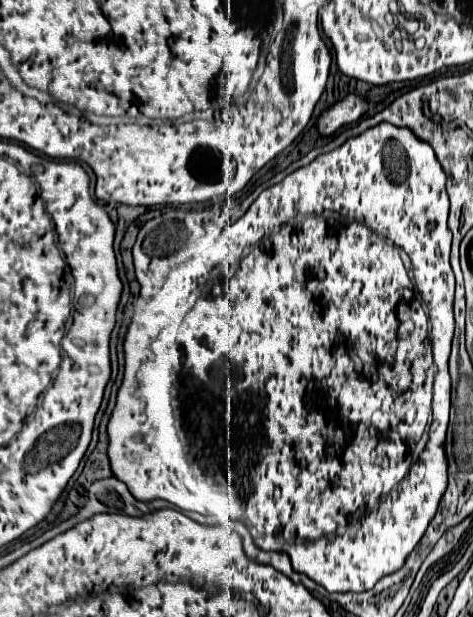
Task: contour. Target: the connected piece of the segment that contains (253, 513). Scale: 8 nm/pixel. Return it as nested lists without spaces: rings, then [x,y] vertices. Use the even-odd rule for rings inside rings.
[[[382,122],[366,130],[364,134],[346,140],[340,148],[318,156],[308,166],[298,168],[296,172],[288,174],[282,182],[266,188],[252,202],[248,212],[224,230],[226,246],[220,254],[222,258],[230,258],[228,262],[232,262],[234,254],[238,260],[238,254],[240,254],[240,262],[236,272],[222,284],[220,294],[216,292],[214,296],[198,294],[196,274],[204,276],[206,273],[186,273],[186,281],[179,280],[179,284],[170,282],[166,286],[164,284],[160,294],[148,300],[148,310],[134,310],[132,324],[124,340],[124,354],[126,354],[124,382],[118,390],[116,406],[108,422],[108,436],[110,436],[108,456],[112,464],[112,474],[118,480],[122,480],[138,500],[162,498],[182,510],[200,512],[208,516],[216,516],[216,506],[228,506],[228,502],[222,502],[222,498],[226,496],[222,492],[226,492],[224,490],[226,482],[230,482],[234,490],[234,498],[240,502],[240,508],[242,508],[240,518],[252,532],[256,546],[262,550],[288,552],[294,570],[306,574],[308,578],[324,586],[328,592],[366,592],[384,574],[392,574],[398,568],[402,568],[406,556],[414,550],[414,546],[424,536],[430,524],[430,518],[432,514],[436,514],[438,502],[448,484],[448,478],[446,478],[448,462],[444,454],[444,440],[446,440],[448,429],[448,412],[451,408],[451,378],[448,362],[455,329],[455,319],[452,314],[455,276],[450,268],[452,232],[448,230],[448,206],[450,202],[446,194],[446,174],[442,166],[438,164],[432,146],[418,140],[408,128],[396,128],[388,122]],[[392,244],[400,246],[408,254],[412,262],[412,270],[414,270],[412,282],[410,282],[408,270],[404,268]],[[328,294],[332,294],[332,318],[328,314]],[[420,298],[428,304],[428,314],[424,312]],[[178,310],[186,310],[180,324],[178,324]],[[138,372],[164,374],[160,376],[160,382],[164,382],[166,390],[162,388],[162,392],[166,398],[152,402],[150,398],[142,400],[136,394],[130,394],[130,388],[138,388]],[[426,428],[428,428],[428,442],[416,454],[416,446],[422,434],[426,432]],[[404,480],[406,480],[406,492],[394,494],[394,490],[402,488]]]

